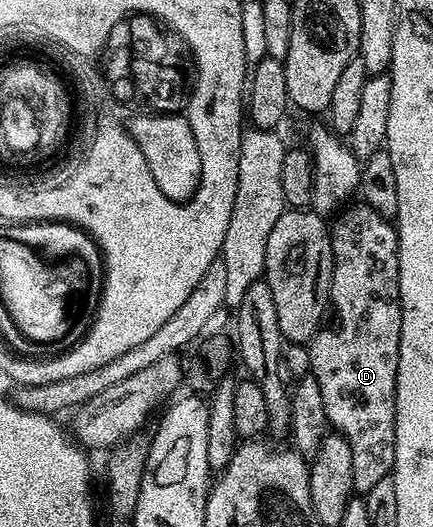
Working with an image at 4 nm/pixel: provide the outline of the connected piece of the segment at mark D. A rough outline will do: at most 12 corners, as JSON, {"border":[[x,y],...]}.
{"border":[[332,219],[334,326],[308,343],[364,496],[395,464],[397,227]]}

